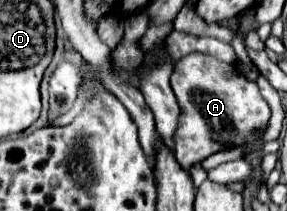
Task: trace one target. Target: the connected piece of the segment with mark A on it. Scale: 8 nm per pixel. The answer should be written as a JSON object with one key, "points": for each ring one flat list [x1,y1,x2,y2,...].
{"points":[[190,53,176,63,170,85,182,109,180,125,174,137,174,155,182,169,190,169,192,165,202,163,206,157,224,149,246,145,244,155,248,155,262,147,262,133,256,135,252,143,248,143,248,137,268,125,270,107,260,95,256,81,246,79,234,63,218,61,206,53]]}

